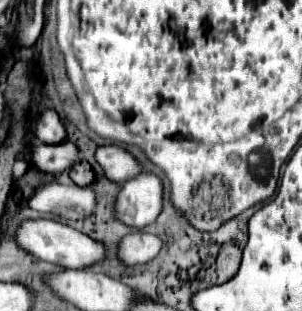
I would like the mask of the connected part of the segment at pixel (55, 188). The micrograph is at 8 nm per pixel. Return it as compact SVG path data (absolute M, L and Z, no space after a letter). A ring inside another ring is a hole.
M68 172L56 174L56 180L42 185L30 199L28 207L40 213L52 213L64 219L84 219L94 209L94 191L78 187Z

